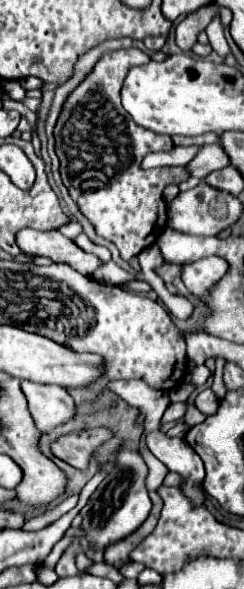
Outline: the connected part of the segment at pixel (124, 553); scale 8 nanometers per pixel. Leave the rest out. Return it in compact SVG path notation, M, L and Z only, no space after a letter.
M150 490L150 498L152 498L154 508L152 508L150 516L146 518L146 522L144 522L136 532L132 532L126 540L120 540L118 544L106 548L104 562L112 564L112 566L116 566L116 568L128 564L128 556L130 556L130 552L132 552L132 550L134 550L134 548L136 548L136 546L138 546L138 544L140 544L140 542L142 542L142 540L156 528L156 522L158 522L160 510L162 510L162 498L158 496L156 490Z

